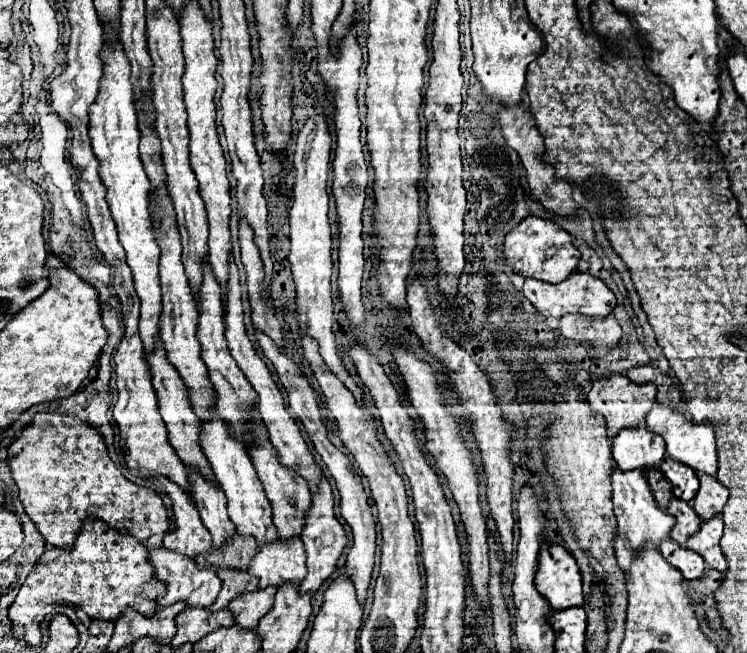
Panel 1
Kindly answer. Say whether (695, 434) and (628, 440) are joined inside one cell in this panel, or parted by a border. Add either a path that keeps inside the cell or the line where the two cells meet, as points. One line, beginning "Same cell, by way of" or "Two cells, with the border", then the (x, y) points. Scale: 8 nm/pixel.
Two cells, with the border (643, 425), (645, 428), (649, 429), (649, 432), (656, 433), (657, 436), (661, 437), (661, 440), (665, 441), (666, 457)

